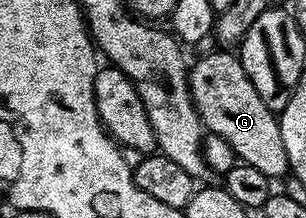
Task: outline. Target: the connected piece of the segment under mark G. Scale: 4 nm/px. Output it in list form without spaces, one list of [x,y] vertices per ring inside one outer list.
[[[216,50],[204,56],[196,65],[191,65],[186,76],[186,87],[192,105],[200,116],[200,123],[211,135],[230,142],[237,161],[262,170],[269,178],[284,178],[289,175],[286,142],[282,142],[282,130],[277,113],[258,98],[254,82],[240,65],[239,55],[228,50]]]

